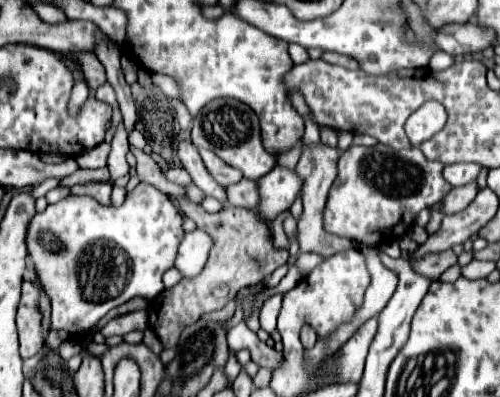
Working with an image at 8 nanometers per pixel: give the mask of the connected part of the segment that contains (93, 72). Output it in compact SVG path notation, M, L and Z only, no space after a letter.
M77 51L77 53L73 53L73 57L81 65L83 73L87 75L87 83L91 87L91 97L93 97L95 89L105 83L105 69L93 51Z

